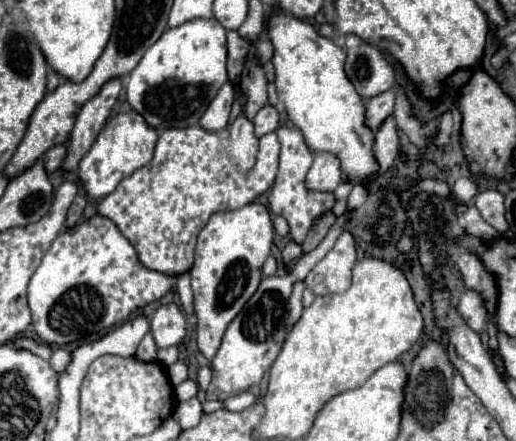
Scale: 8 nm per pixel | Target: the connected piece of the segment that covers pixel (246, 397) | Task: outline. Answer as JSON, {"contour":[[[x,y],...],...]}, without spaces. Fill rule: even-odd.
{"contour":[[[243,391],[243,393],[237,393],[233,397],[229,397],[225,401],[225,407],[229,407],[231,411],[243,411],[247,407],[251,407],[255,403],[255,395],[251,391]]]}

